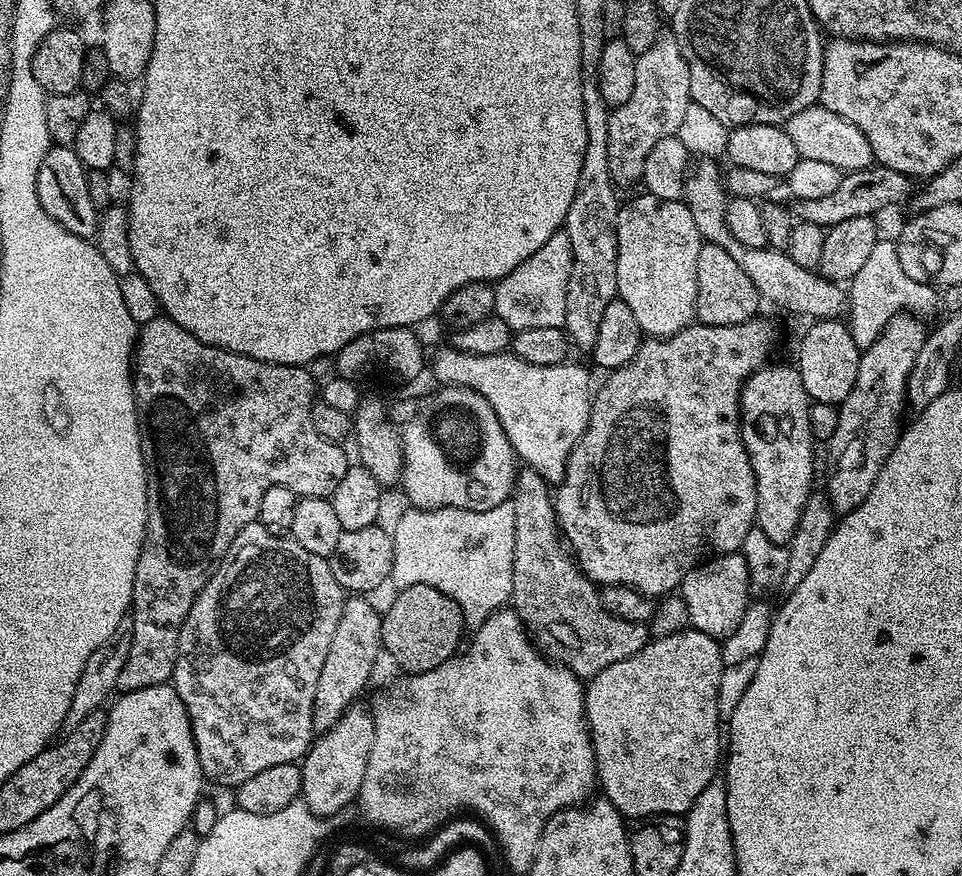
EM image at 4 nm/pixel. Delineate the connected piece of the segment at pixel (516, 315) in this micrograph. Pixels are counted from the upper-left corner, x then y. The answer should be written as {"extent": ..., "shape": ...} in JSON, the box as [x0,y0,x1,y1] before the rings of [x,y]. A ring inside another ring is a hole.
{"extent":[495,230,571,333],"shape":[[[561,230],[554,233],[539,250],[534,250],[522,266],[514,266],[510,274],[495,281],[495,316],[502,318],[513,333],[534,326],[563,328],[566,322],[566,282],[570,282],[571,269],[570,238]]]}

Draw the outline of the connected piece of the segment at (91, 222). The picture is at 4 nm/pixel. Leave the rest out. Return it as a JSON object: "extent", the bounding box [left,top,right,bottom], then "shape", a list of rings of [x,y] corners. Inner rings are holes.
{"extent":[38,146,101,240],"shape":[[[52,146],[42,158],[42,166],[38,166],[38,202],[42,202],[42,210],[54,218],[70,234],[83,240],[92,240],[97,233],[101,213],[90,199],[90,186],[86,186],[88,169],[78,158],[75,147]]]}

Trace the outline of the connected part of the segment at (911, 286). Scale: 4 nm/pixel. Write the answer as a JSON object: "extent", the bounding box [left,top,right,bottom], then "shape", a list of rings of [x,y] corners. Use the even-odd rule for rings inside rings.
{"extent":[846,238,940,350],"shape":[[[884,238],[877,239],[869,257],[866,258],[865,265],[858,270],[858,274],[851,277],[848,293],[846,322],[855,344],[861,350],[868,348],[877,340],[884,332],[885,326],[889,324],[890,318],[903,313],[906,309],[913,315],[927,316],[926,314],[930,313],[940,302],[933,285],[918,282],[902,269],[895,241],[884,240]]]}

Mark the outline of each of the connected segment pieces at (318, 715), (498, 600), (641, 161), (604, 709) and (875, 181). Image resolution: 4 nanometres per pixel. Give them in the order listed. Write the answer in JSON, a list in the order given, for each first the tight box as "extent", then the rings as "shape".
[{"extent":[312,594,382,734],"shape":[[[352,594],[344,601],[342,618],[338,618],[338,626],[334,630],[334,638],[330,641],[330,650],[326,650],[326,662],[322,662],[322,674],[318,674],[318,687],[314,689],[314,722],[312,723],[313,733],[319,734],[330,730],[338,718],[347,708],[353,707],[357,703],[356,696],[364,692],[364,687],[368,684],[368,679],[372,676],[372,667],[376,664],[376,659],[382,656],[382,645],[380,643],[380,622],[381,613],[376,612],[376,608],[371,604],[371,599],[360,594]]]},{"extent":[390,500,514,630],"shape":[[[509,500],[506,503],[500,503],[498,506],[491,507],[490,510],[462,510],[461,508],[418,508],[415,506],[409,507],[409,512],[404,512],[400,516],[400,521],[397,522],[396,528],[392,532],[392,541],[394,542],[394,566],[392,567],[392,575],[390,577],[390,584],[393,584],[393,589],[399,590],[401,588],[409,588],[415,584],[425,584],[426,586],[434,586],[434,590],[442,590],[442,594],[446,594],[446,598],[450,598],[454,602],[458,602],[458,606],[464,615],[465,625],[469,629],[475,630],[486,622],[486,618],[490,618],[490,614],[494,614],[499,608],[505,607],[511,601],[513,590],[513,562],[514,562],[514,508],[512,502]]]},{"extent":[606,35,692,189],"shape":[[[661,35],[641,56],[636,57],[634,90],[622,106],[608,113],[610,131],[606,133],[606,159],[610,161],[610,178],[617,189],[631,184],[639,185],[644,178],[646,157],[662,138],[677,135],[686,115],[686,106],[692,103],[690,70],[682,50],[671,35]]]},{"extent":[584,635,726,818],"shape":[[[688,635],[655,637],[638,654],[606,666],[606,670],[587,681],[584,718],[593,737],[597,765],[602,766],[602,796],[625,818],[687,814],[700,791],[717,779],[716,683],[726,665],[713,636]]]},{"extent":[790,166,914,230],"shape":[[[879,166],[863,168],[857,172],[843,173],[838,190],[833,190],[831,194],[826,194],[822,198],[796,200],[791,205],[790,211],[797,221],[805,220],[827,230],[838,226],[838,222],[846,222],[846,218],[875,217],[876,212],[884,212],[895,204],[907,205],[914,191],[912,184],[914,184],[913,177],[902,174],[898,170]]]}]

